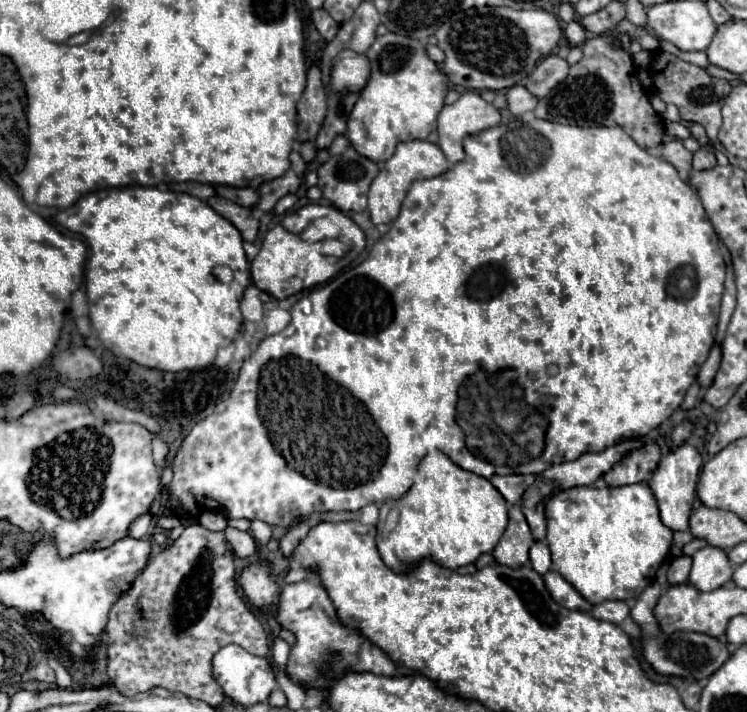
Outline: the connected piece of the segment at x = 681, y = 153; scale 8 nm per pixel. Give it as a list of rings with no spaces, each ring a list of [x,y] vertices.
[[[674,137],[674,139],[670,139],[668,143],[664,143],[662,157],[678,169],[678,173],[680,173],[680,177],[682,177],[684,181],[688,181],[688,177],[690,177],[690,173],[692,173],[692,153],[684,147],[682,139]]]

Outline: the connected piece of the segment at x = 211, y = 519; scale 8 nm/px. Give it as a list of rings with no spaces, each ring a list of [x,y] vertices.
[[[205,509],[199,516],[199,523],[210,531],[224,531],[228,527],[226,517],[218,509]]]

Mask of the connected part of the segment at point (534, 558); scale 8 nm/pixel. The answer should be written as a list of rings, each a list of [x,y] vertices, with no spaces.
[[[536,541],[530,547],[530,565],[540,575],[544,575],[550,569],[550,551],[548,551],[548,545],[544,541]]]

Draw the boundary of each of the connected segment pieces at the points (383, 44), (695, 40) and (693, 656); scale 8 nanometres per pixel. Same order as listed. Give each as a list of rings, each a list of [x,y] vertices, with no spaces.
[[[396,33],[376,37],[368,49],[368,59],[372,63],[372,75],[348,117],[346,135],[358,153],[382,163],[392,157],[400,141],[426,139],[436,129],[436,117],[448,93],[448,79],[428,57],[424,43],[412,37]]]
[[[668,1],[648,9],[648,23],[666,41],[682,51],[704,51],[716,25],[702,1]]]
[[[658,583],[648,585],[648,589],[644,589],[644,593],[638,597],[634,609],[630,611],[630,617],[640,625],[642,633],[644,633],[642,647],[644,647],[646,661],[662,675],[678,675],[688,681],[702,681],[702,679],[710,677],[730,657],[728,645],[724,641],[708,637],[704,633],[672,633],[672,635],[662,633],[652,615],[652,609],[660,597],[660,591],[662,589]]]

